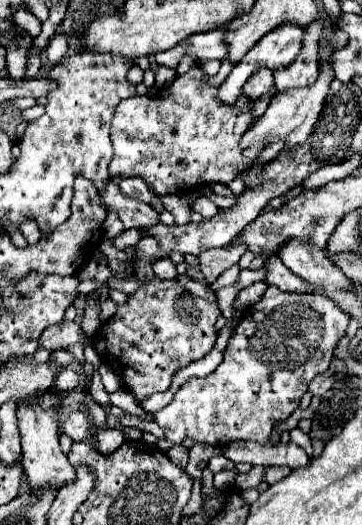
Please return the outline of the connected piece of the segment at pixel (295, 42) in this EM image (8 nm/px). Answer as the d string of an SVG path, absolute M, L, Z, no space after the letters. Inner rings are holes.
M282 25L282 27L276 27L270 35L264 35L246 55L240 63L234 65L234 69L230 71L230 75L226 77L226 81L218 87L218 99L224 103L224 105L234 105L238 101L238 97L242 95L242 87L244 83L250 79L250 75L254 75L260 67L266 67L270 71L276 71L276 69L282 69L286 65L290 65L300 47L302 47L302 35L304 35L304 29L298 27L298 25Z

